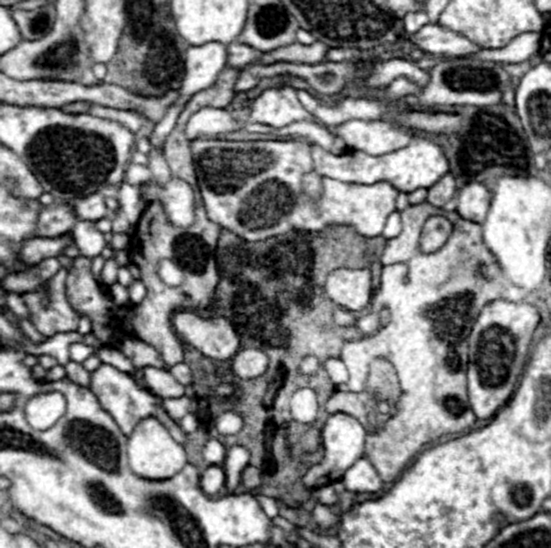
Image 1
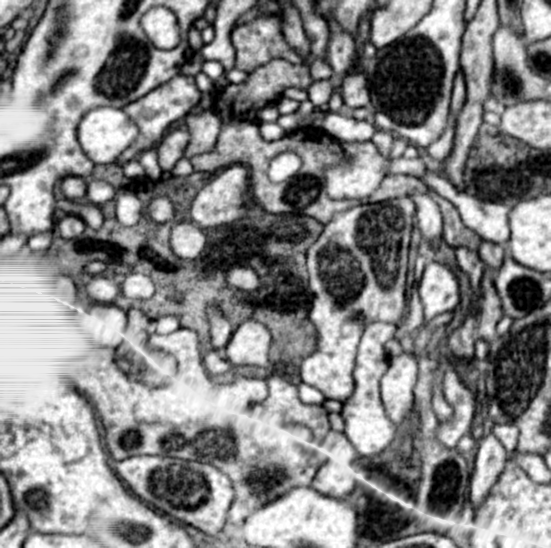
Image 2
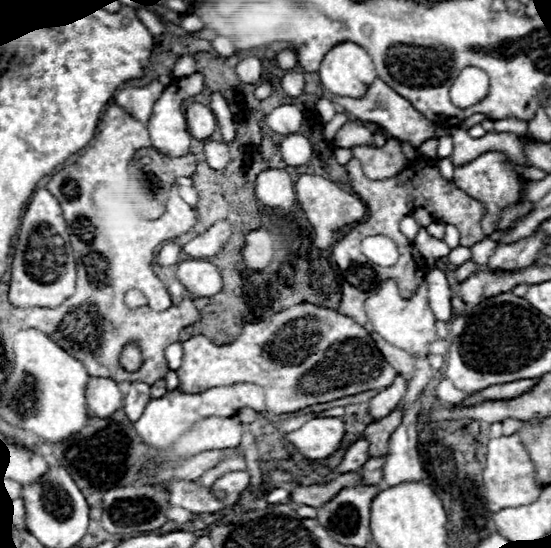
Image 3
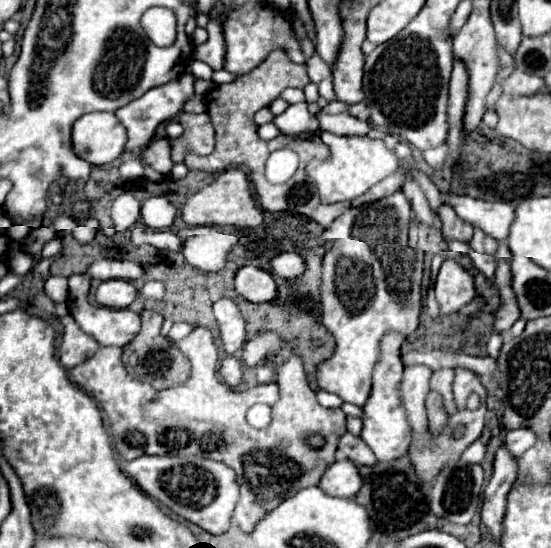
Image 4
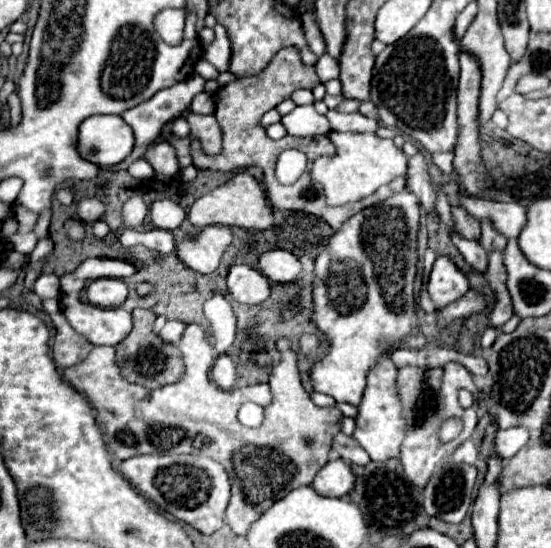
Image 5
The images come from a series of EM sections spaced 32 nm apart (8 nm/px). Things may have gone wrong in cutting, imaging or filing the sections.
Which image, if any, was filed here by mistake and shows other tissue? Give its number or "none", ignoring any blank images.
none

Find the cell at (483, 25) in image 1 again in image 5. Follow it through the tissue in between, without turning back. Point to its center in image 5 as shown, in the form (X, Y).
(535, 523)

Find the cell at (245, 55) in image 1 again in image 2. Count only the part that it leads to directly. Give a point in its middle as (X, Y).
(493, 255)

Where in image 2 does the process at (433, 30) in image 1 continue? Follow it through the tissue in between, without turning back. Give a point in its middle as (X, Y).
(491, 457)

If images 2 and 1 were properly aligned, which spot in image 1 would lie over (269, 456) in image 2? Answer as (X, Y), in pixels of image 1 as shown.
(456, 266)

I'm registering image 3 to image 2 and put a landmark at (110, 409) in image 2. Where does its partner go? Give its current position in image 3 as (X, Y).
(92, 161)

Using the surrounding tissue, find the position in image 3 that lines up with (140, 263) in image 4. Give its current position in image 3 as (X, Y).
(237, 134)

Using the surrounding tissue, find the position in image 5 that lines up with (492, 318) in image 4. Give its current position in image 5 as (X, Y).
(483, 317)

